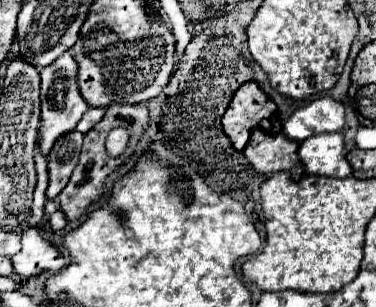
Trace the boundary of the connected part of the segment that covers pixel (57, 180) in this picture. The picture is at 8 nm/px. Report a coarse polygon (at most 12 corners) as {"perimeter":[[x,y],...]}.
{"perimeter":[[80,131],[64,133],[48,155],[48,199],[66,187],[82,147]]}

